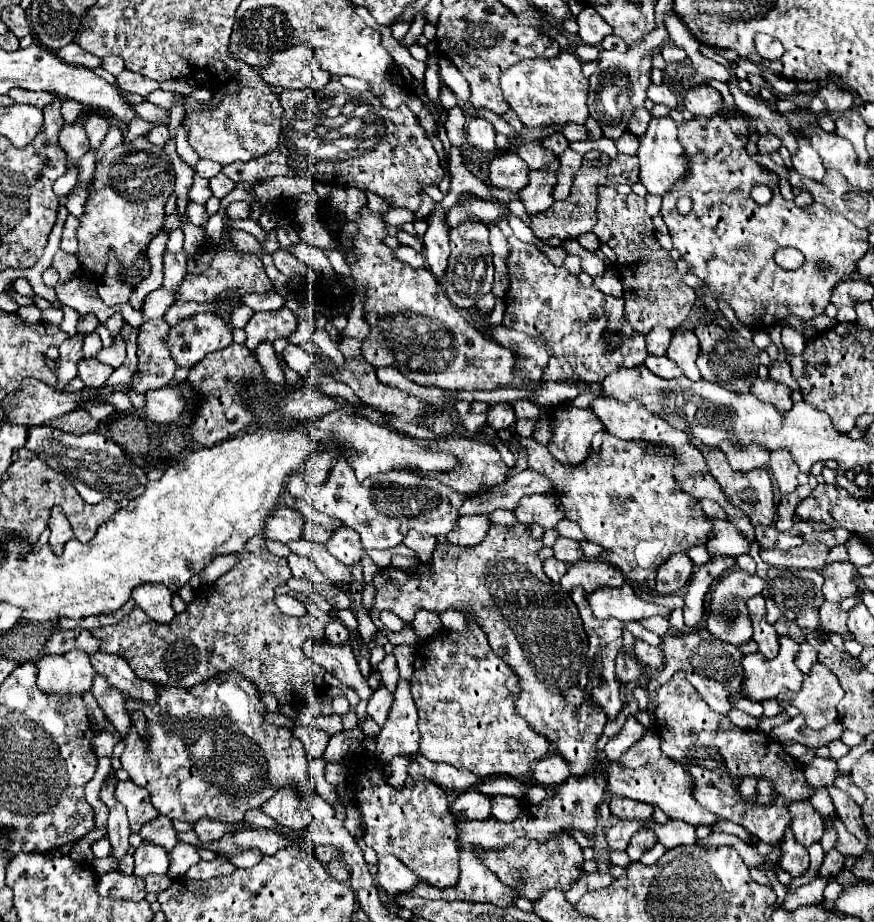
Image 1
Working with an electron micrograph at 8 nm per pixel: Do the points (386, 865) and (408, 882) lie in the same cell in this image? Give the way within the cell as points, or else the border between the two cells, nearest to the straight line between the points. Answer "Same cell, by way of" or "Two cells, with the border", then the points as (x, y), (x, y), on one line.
Same cell, by way of (397, 875)

